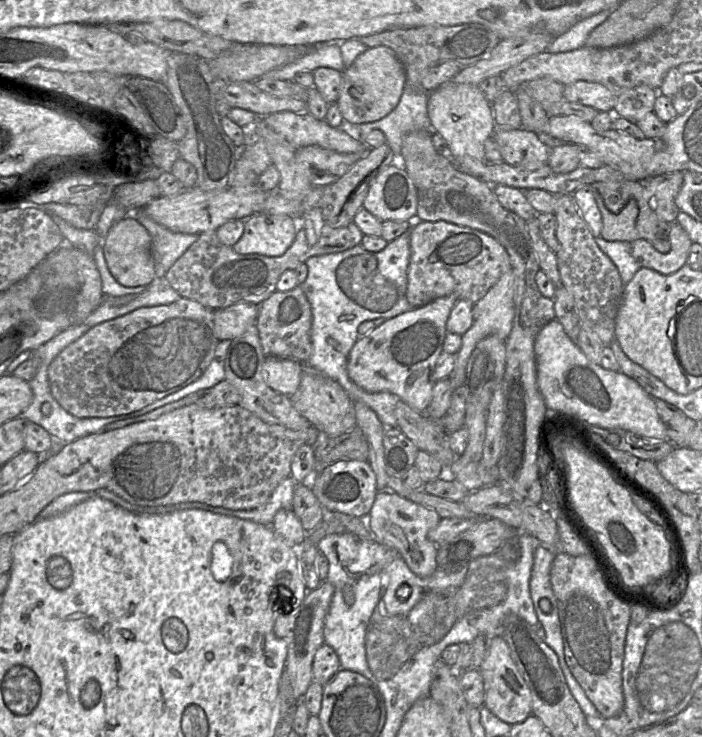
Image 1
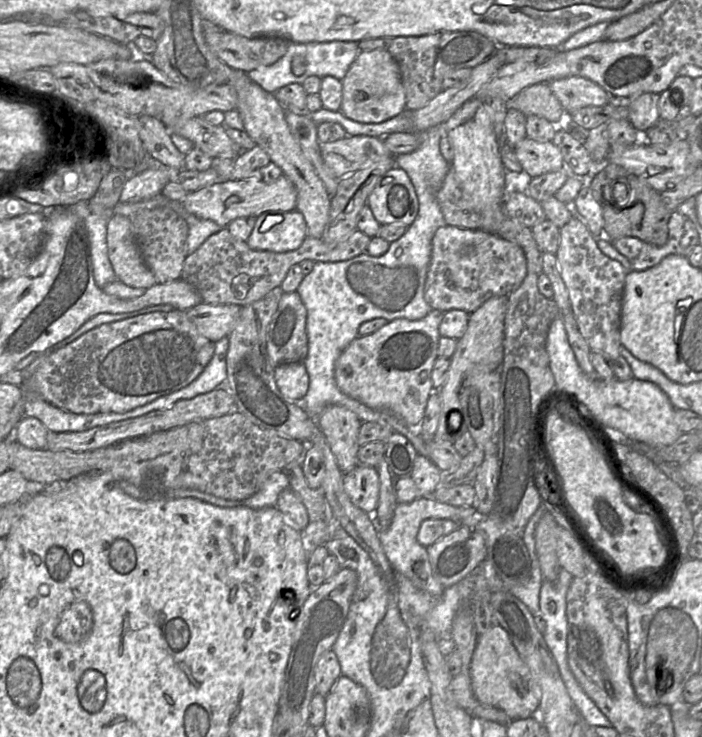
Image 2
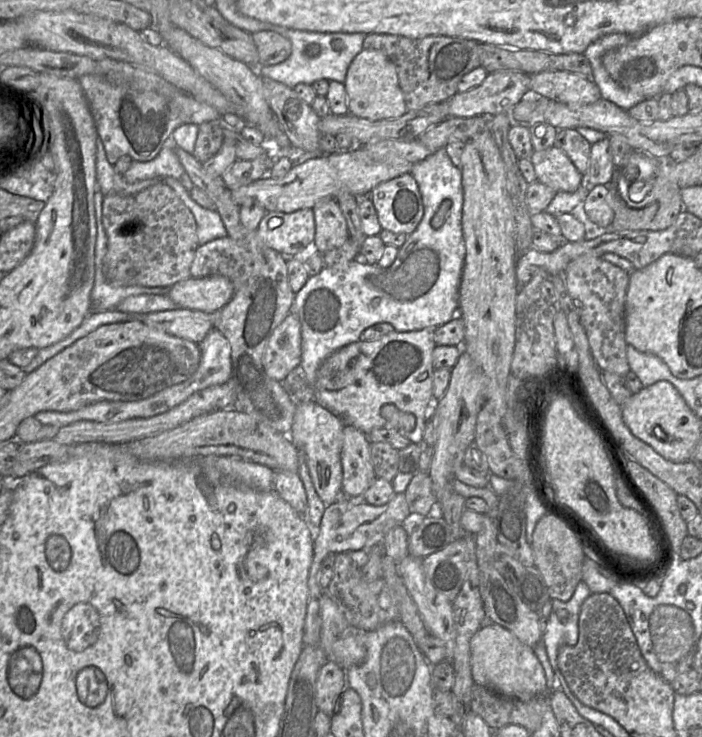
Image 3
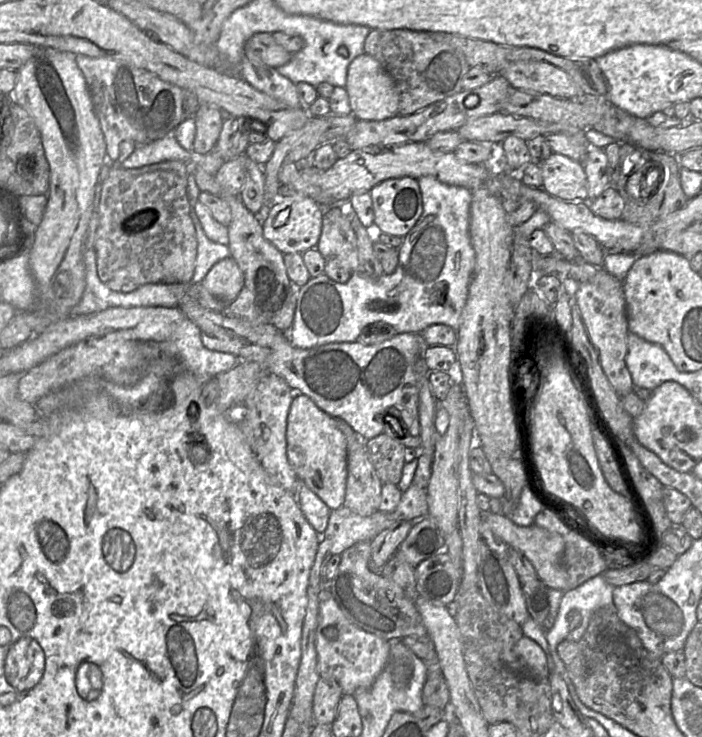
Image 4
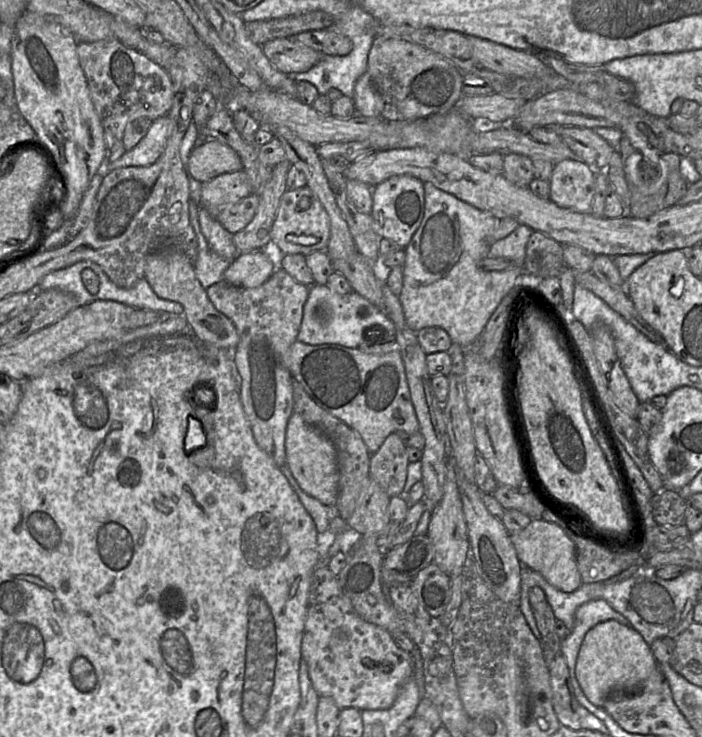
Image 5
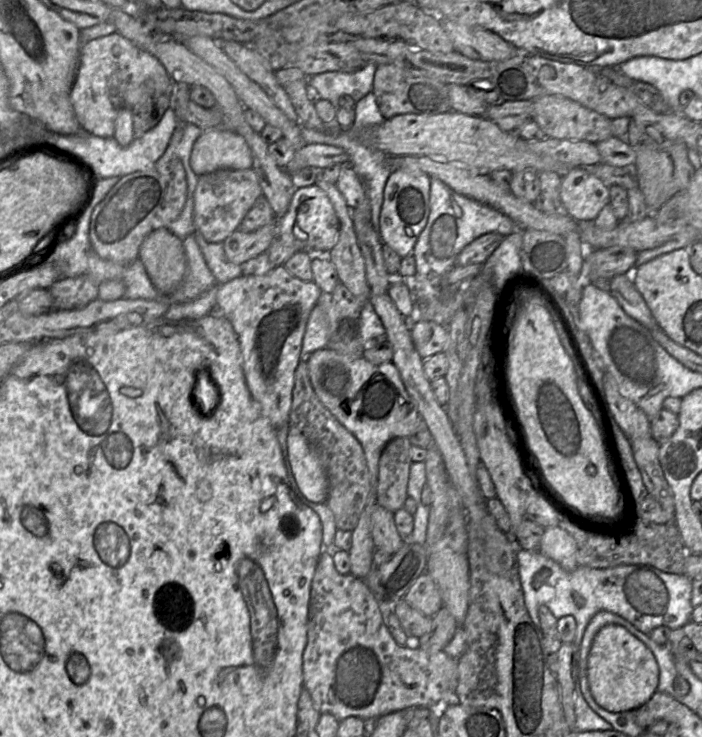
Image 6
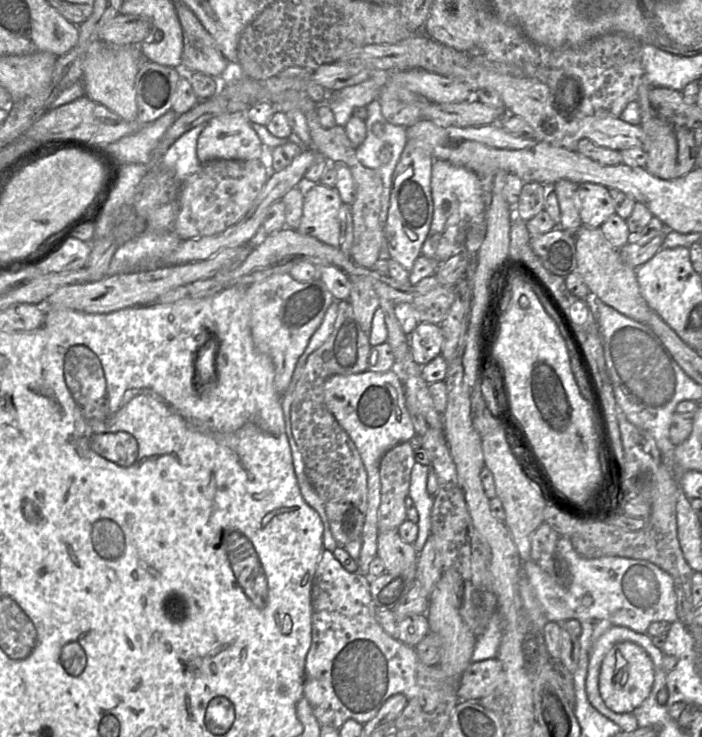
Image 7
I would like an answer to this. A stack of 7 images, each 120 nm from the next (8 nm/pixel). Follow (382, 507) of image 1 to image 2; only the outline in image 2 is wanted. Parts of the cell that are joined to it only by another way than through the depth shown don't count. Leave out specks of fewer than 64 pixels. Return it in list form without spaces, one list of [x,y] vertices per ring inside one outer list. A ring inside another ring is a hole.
[[[419,496],[410,503],[398,503],[389,527],[378,531],[379,540],[394,571],[406,576],[417,588],[429,593],[436,599],[442,596],[445,588],[434,577],[427,549],[417,541],[417,533],[421,523],[427,519],[458,521],[459,510],[462,509],[438,502],[432,496]]]

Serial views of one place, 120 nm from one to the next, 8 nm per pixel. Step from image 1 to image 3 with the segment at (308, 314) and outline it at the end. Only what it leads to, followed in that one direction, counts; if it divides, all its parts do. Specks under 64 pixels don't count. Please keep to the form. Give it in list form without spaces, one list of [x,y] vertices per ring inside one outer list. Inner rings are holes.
[[[293,312],[273,331],[264,356],[263,366],[268,377],[280,383],[300,366],[301,324]]]

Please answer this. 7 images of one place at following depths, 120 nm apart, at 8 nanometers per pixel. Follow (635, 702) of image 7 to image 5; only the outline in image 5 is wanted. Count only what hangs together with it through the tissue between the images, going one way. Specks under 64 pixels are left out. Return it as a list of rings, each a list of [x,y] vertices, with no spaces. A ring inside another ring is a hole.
[[[607,620],[587,631],[578,653],[575,674],[587,699],[596,707],[602,708],[606,699],[614,694],[638,693],[656,667],[659,667],[659,664],[655,660],[650,646],[635,629],[616,620]]]

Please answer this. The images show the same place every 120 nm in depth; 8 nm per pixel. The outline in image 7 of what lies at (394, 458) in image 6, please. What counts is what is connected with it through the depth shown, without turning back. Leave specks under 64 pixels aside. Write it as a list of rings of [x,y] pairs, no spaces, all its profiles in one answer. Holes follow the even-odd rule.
[[[402,442],[390,448],[380,461],[381,502],[378,509],[378,534],[397,530],[407,519],[405,499],[409,495],[414,448]]]

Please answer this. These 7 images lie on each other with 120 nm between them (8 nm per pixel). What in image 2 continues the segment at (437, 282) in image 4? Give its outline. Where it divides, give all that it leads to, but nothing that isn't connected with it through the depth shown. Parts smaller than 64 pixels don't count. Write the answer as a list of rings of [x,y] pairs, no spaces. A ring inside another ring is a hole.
[[[442,128],[419,133],[422,143],[414,152],[394,156],[396,166],[408,174],[418,197],[419,210],[413,223],[398,240],[390,243],[387,252],[381,256],[363,253],[347,261],[314,262],[312,271],[304,277],[297,292],[307,310],[308,354],[303,364],[309,376],[309,387],[301,405],[308,416],[316,422],[326,407],[344,406],[354,412],[361,422],[389,426],[394,432],[406,437],[418,454],[427,457],[427,444],[420,436],[418,428],[409,427],[390,411],[372,409],[345,395],[337,387],[334,377],[336,360],[359,336],[361,324],[375,318],[385,318],[389,322],[399,318],[419,320],[432,310],[424,298],[432,238],[438,228],[447,225],[436,193],[451,169],[451,164],[440,152],[439,143],[444,135]]]

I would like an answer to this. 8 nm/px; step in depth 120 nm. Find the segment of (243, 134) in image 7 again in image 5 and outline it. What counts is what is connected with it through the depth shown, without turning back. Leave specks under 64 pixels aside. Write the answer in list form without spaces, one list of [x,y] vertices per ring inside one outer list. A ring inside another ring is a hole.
[[[208,139],[194,147],[188,158],[188,167],[192,177],[201,184],[219,175],[243,170],[236,151],[216,139]]]

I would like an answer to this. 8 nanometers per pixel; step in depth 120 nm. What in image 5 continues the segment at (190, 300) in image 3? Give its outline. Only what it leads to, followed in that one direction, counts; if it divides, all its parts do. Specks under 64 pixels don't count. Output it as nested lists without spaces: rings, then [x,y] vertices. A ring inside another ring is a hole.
[[[263,251],[239,254],[225,270],[223,281],[242,288],[257,288],[274,273],[275,266]]]

